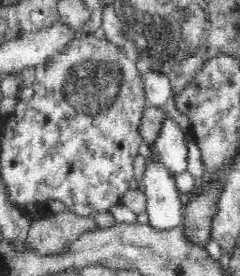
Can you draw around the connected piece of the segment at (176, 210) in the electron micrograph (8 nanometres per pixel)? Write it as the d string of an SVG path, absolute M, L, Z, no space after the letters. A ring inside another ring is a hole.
M155 143L150 146L153 158L146 161L143 176L149 224L157 229L172 229L183 224L184 209L179 200L179 188L175 174L161 161Z

